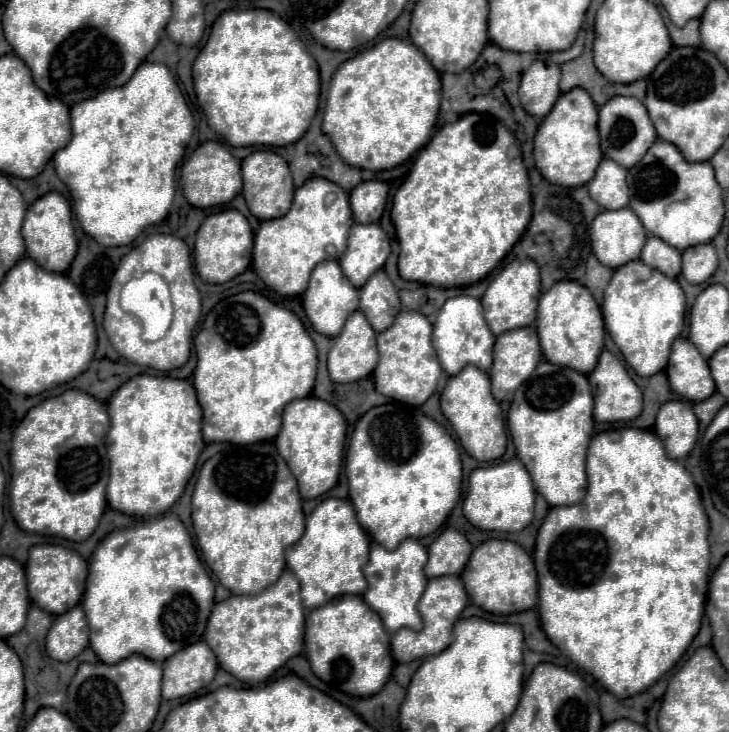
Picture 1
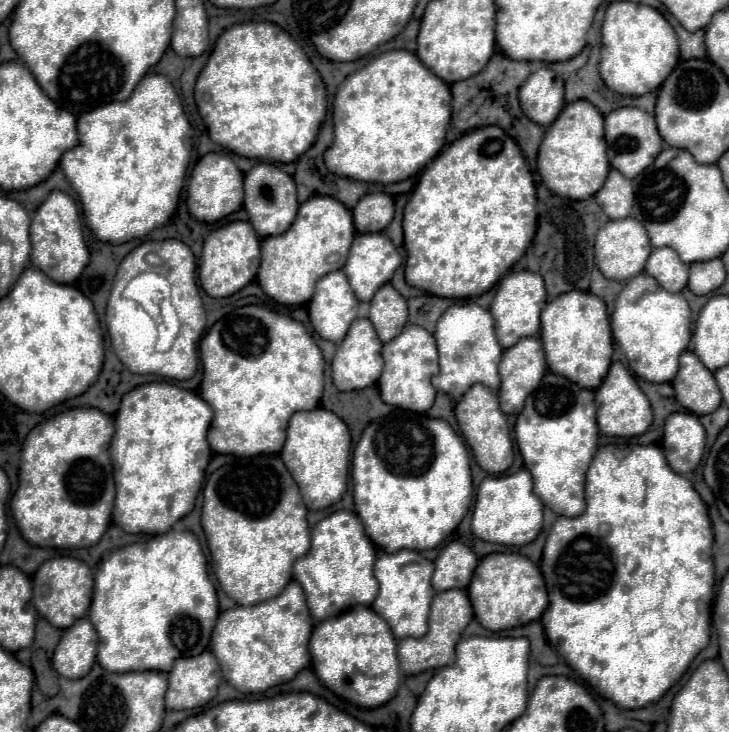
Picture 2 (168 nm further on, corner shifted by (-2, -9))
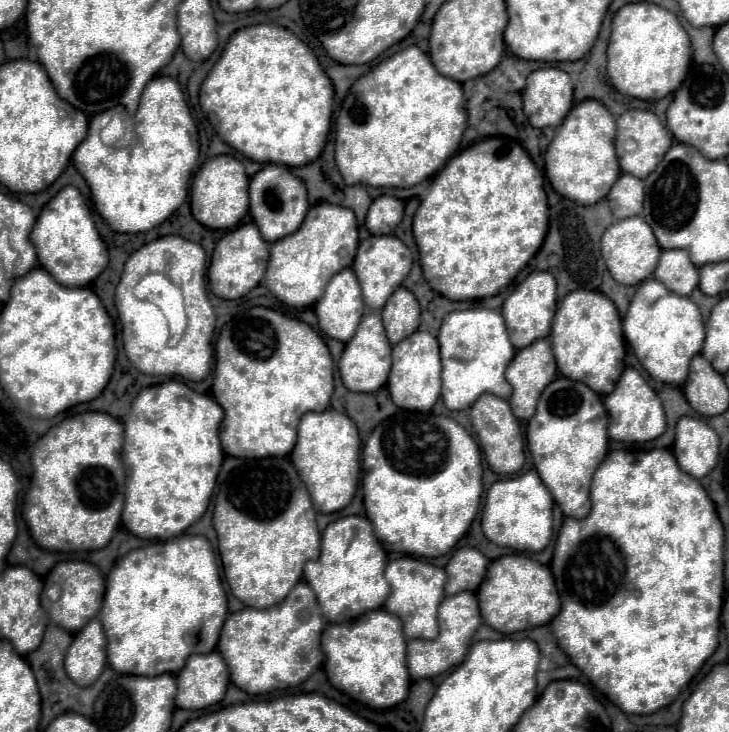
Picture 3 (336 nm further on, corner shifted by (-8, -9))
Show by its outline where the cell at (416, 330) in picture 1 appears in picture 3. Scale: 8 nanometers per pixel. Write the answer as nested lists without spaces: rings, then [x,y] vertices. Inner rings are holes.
[[[416,330],[406,340],[398,342],[392,348],[392,370],[388,378],[388,390],[392,396],[392,402],[404,410],[418,410],[418,412],[430,412],[430,408],[436,404],[440,396],[440,348],[438,340],[426,332]]]

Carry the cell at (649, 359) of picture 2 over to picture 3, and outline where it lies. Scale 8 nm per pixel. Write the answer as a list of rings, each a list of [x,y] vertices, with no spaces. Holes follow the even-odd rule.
[[[648,278],[638,286],[624,316],[624,338],[632,346],[642,368],[654,380],[680,386],[688,376],[692,356],[702,350],[704,322],[698,306],[690,298],[678,296],[664,287],[654,278]]]

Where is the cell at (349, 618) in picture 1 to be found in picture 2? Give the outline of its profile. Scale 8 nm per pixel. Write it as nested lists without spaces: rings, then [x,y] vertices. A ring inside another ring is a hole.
[[[354,606],[352,610],[318,622],[310,638],[310,654],[312,668],[320,682],[352,704],[378,708],[396,696],[400,680],[396,640],[388,624],[376,616],[370,606]]]

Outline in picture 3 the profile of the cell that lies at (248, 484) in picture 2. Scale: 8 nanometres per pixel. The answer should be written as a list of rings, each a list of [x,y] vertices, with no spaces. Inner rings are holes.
[[[262,458],[238,462],[238,468],[230,470],[226,478],[218,482],[212,524],[218,534],[218,552],[222,558],[226,582],[232,594],[252,608],[270,608],[282,602],[290,588],[302,578],[304,564],[320,556],[316,510],[290,458]]]

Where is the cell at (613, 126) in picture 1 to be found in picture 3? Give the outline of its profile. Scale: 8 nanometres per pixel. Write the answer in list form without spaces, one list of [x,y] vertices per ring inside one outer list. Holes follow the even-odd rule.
[[[628,110],[628,112],[624,112],[616,120],[616,128],[618,128],[616,156],[618,156],[622,172],[638,176],[638,178],[646,178],[658,166],[658,162],[662,160],[662,156],[670,148],[670,144],[672,144],[670,132],[662,126],[658,116],[648,112],[648,110]]]

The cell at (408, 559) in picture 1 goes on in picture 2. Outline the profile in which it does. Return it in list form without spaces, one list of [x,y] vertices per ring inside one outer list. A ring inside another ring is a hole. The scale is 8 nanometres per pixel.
[[[400,550],[396,554],[382,554],[376,564],[374,564],[374,576],[380,584],[380,592],[372,604],[372,608],[390,624],[392,632],[396,638],[408,638],[408,636],[424,636],[424,632],[428,630],[428,612],[430,612],[430,604],[434,598],[434,590],[432,590],[432,572],[434,572],[434,564],[430,560],[426,560],[424,556],[420,556],[414,550]]]

